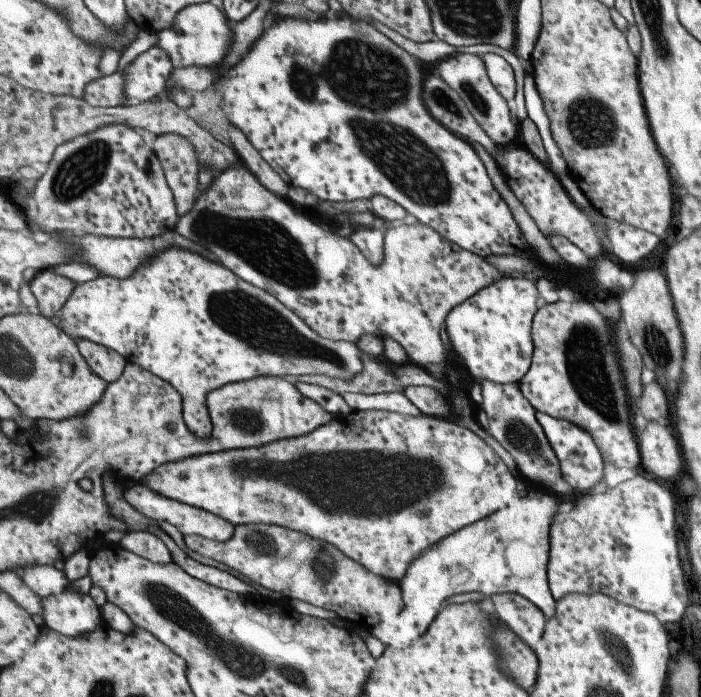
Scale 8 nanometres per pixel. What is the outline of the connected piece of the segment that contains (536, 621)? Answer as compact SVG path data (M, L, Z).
M495 594L490 601L497 618L535 651L535 646L543 640L548 617L519 594Z

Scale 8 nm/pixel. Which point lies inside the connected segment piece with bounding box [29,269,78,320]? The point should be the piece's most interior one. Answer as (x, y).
(52, 291)

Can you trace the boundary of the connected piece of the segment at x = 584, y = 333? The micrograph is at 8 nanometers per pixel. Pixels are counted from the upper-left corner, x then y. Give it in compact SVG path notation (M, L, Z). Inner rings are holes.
M584 300L542 304L533 322L533 337L532 368L519 384L520 390L536 411L585 428L593 436L593 440L596 440L605 462L613 464L615 468L638 470L638 467L643 466L641 446L637 446L639 442L635 442L629 422L631 398L625 386L621 356L613 340L612 324L603 316L602 307Z

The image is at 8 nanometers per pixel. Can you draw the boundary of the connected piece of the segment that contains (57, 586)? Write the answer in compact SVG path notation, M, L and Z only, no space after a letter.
M31 564L27 568L21 568L19 574L23 578L23 582L43 598L59 594L59 592L67 590L71 584L64 572L55 566Z

